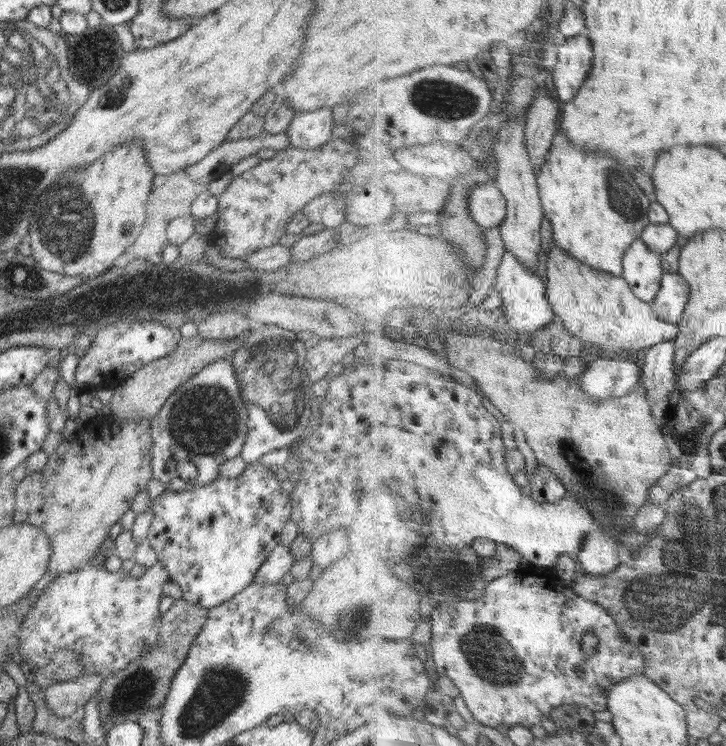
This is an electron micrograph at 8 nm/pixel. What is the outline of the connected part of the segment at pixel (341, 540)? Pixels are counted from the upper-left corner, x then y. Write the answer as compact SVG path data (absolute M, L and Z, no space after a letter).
M336 528L316 541L309 558L313 565L319 566L322 570L331 566L333 562L341 560L346 552L349 552L349 537L342 528Z

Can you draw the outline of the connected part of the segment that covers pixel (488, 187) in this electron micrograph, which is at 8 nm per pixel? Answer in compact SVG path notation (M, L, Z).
M494 183L482 184L470 194L470 209L474 220L486 229L501 226L509 215L509 201Z

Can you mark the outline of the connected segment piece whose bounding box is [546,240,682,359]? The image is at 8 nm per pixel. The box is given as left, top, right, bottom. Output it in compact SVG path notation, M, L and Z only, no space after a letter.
M556 240L550 243L547 260L547 276L548 276L548 296L552 302L557 316L560 316L566 324L566 328L580 340L584 340L588 352L594 354L592 346L598 349L597 356L600 359L622 358L628 351L634 351L640 355L651 349L656 344L665 340L678 338L682 333L680 324L674 324L666 320L662 320L657 315L654 307L649 302L638 298L633 292L632 286L624 276L614 276L610 272L604 270L594 270L586 264L582 264L580 260L576 260L572 254L568 254L566 250L562 250Z

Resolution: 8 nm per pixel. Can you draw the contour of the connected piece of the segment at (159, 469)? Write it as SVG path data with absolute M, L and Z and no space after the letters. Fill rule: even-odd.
M226 358L217 360L191 376L168 397L168 400L165 400L160 412L150 422L153 478L160 481L166 491L174 492L190 491L211 484L219 476L222 463L240 454L248 432L245 400L231 362ZM178 462L192 462L198 470L198 477L192 482L184 482L176 469Z

